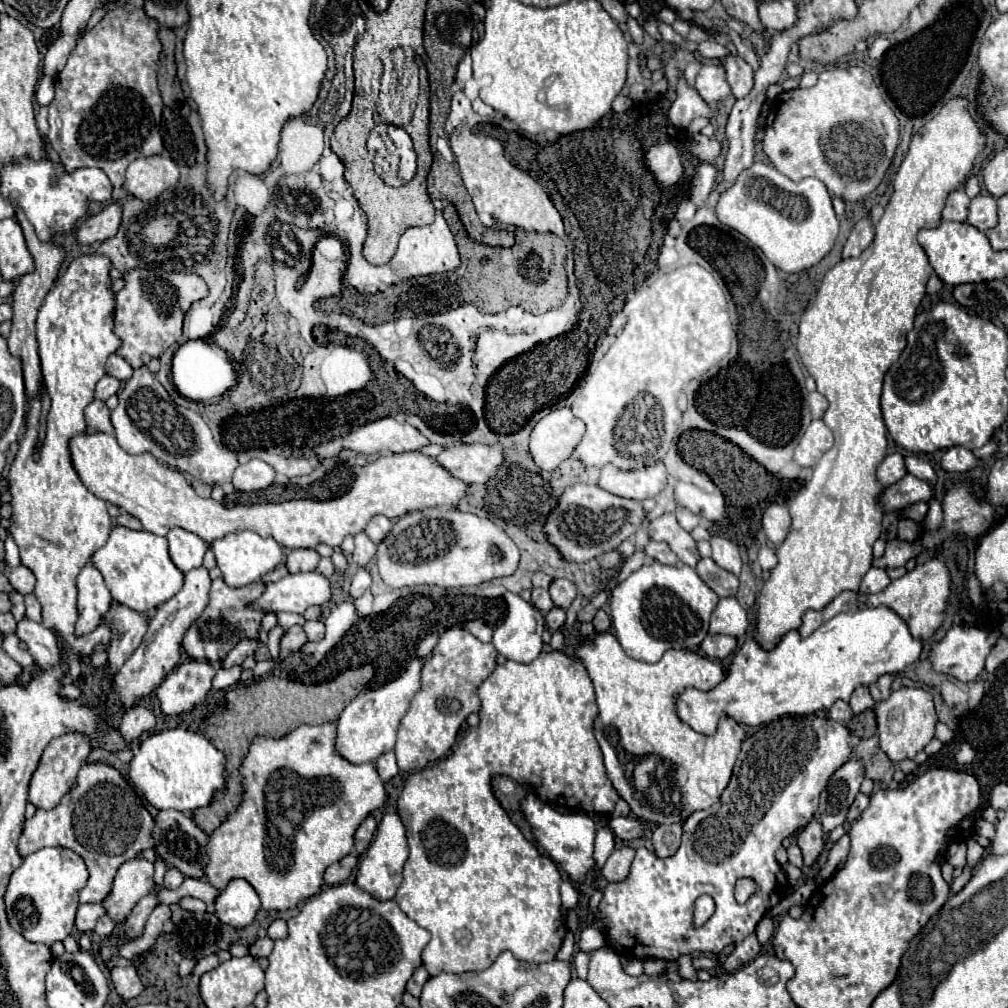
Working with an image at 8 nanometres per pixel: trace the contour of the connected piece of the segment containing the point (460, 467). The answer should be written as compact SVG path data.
M464 445L464 447L446 447L438 457L440 463L452 477L468 483L480 485L496 475L498 467L504 461L500 445Z

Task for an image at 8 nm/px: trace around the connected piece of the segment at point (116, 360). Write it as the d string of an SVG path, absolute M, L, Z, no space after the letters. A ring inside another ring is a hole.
M110 355L106 361L106 373L120 379L120 381L128 381L132 377L132 367L120 355Z

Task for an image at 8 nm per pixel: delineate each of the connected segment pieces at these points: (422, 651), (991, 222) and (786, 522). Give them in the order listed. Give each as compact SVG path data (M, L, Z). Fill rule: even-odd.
M428 635L428 637L424 637L422 643L420 643L418 649L416 649L416 657L418 657L418 659L426 659L426 657L430 655L430 651L434 649L436 641L438 641L438 635Z
M978 195L968 209L968 223L978 231L988 231L998 223L998 205L992 195Z
M772 503L764 515L762 515L762 527L766 537L774 543L780 545L786 535L788 535L788 527L790 527L790 519L788 519L788 507Z

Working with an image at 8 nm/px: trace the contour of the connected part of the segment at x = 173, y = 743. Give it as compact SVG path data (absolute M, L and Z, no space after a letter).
M166 729L140 741L128 769L130 781L156 809L192 813L210 803L212 793L224 787L224 755L200 733L188 729Z

